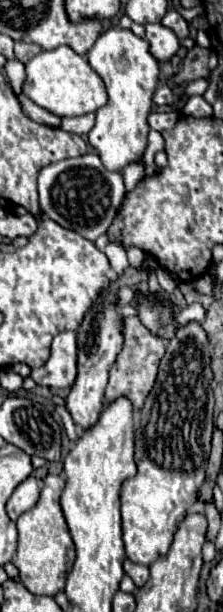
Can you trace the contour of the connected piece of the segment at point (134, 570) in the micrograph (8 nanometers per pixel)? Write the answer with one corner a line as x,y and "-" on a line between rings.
125,558
125,560
123,560
123,568
125,568
125,574
135,582
137,588
141,588
141,586
149,580
149,568
147,568
147,566
135,564
135,562
131,562
129,558

